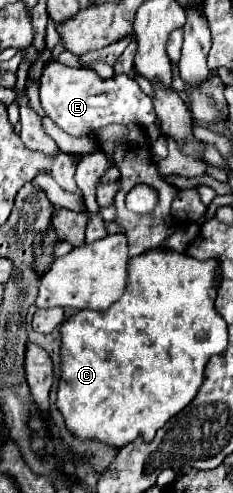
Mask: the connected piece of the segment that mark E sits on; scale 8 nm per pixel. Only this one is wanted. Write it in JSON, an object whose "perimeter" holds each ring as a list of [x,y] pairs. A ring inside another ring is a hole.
{"perimeter":[[[49,60],[43,66],[41,104],[45,114],[71,136],[87,136],[91,130],[109,124],[149,126],[157,118],[151,98],[141,92],[141,88],[133,78],[125,74],[117,74],[109,80],[103,80],[91,68],[69,68],[57,60]]]}

